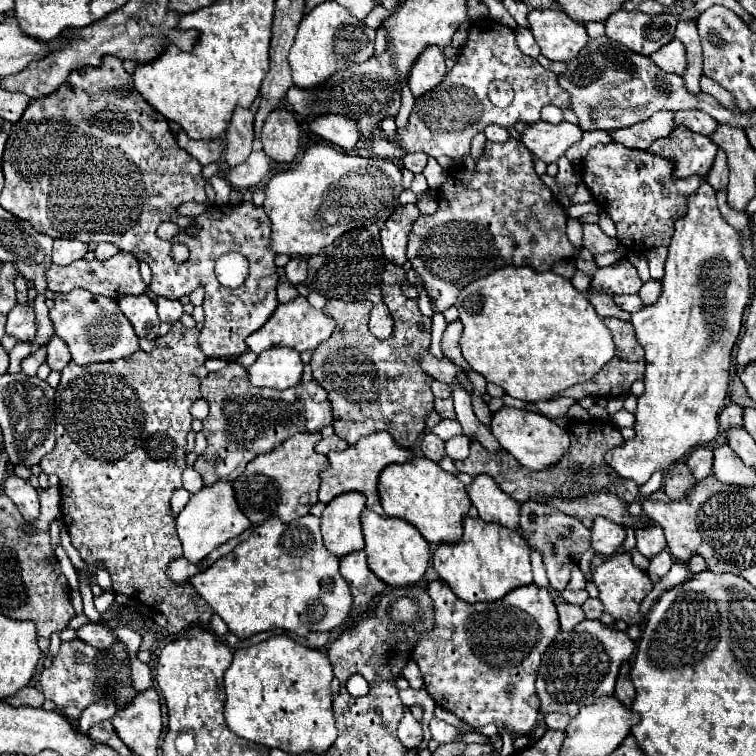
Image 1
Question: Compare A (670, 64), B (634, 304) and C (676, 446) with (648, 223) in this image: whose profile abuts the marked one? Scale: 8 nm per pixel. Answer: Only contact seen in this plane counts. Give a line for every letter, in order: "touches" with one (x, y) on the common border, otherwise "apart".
A: apart
B: apart
C: touches (684, 213)

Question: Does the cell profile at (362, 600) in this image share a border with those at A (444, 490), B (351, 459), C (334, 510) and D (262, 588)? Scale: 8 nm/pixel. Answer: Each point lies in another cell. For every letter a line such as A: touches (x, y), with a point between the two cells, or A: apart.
A: apart
B: apart
C: touches (351, 552)
D: touches (347, 585)

